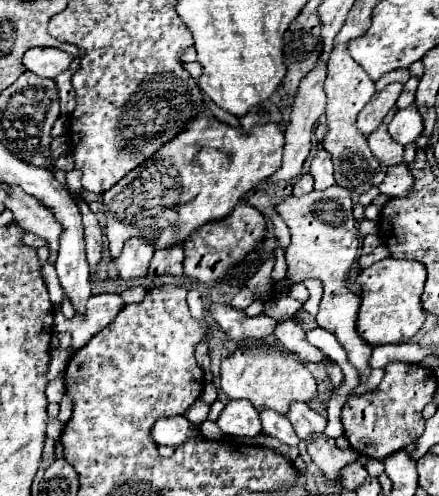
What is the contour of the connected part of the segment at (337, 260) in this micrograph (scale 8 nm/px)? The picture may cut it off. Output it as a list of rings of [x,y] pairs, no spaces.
[[[330,186],[326,190],[312,190],[304,196],[286,196],[276,204],[276,212],[288,224],[292,240],[286,248],[288,262],[288,278],[290,282],[302,282],[306,278],[320,278],[324,284],[324,298],[320,302],[320,312],[316,314],[316,322],[320,328],[332,332],[338,342],[348,352],[348,360],[362,372],[362,384],[370,376],[370,354],[372,348],[360,340],[356,332],[356,316],[360,296],[352,294],[346,286],[346,278],[352,262],[360,252],[360,236],[356,230],[356,222],[352,216],[352,200],[350,190],[342,186]]]

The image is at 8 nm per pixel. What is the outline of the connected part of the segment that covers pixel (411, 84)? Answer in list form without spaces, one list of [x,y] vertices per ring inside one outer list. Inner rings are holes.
[[[412,76],[412,78],[404,84],[404,90],[402,90],[402,94],[400,94],[400,98],[398,98],[396,106],[398,106],[398,108],[406,108],[406,106],[414,104],[416,88],[418,88],[418,78],[414,78],[414,76]]]

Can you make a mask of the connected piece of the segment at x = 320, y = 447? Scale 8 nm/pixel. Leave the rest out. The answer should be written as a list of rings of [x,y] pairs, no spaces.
[[[326,434],[324,436],[312,436],[312,440],[308,440],[306,444],[308,444],[310,458],[314,460],[314,464],[322,470],[322,474],[328,480],[338,480],[340,470],[358,458],[358,454],[352,448],[338,450],[336,440],[326,436]]]

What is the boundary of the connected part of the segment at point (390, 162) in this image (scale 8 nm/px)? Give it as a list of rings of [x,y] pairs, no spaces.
[[[394,106],[384,118],[382,124],[368,136],[370,150],[384,166],[393,166],[404,162],[404,147],[394,142],[386,132],[386,126],[388,126],[396,112],[397,108]]]

